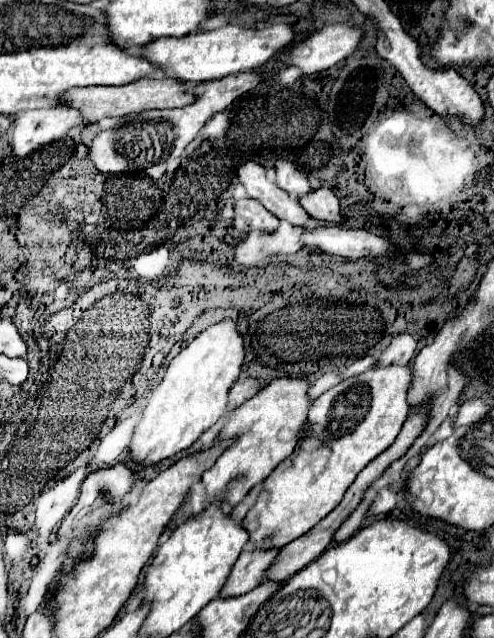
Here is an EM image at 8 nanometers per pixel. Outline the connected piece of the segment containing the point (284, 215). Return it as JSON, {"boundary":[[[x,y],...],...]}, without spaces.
{"boundary":[[[245,162],[245,166],[237,170],[237,176],[245,186],[249,198],[259,200],[273,216],[289,222],[291,226],[299,226],[299,228],[309,226],[311,216],[301,208],[299,200],[283,192],[275,182],[269,182],[267,172],[261,164]]]}

